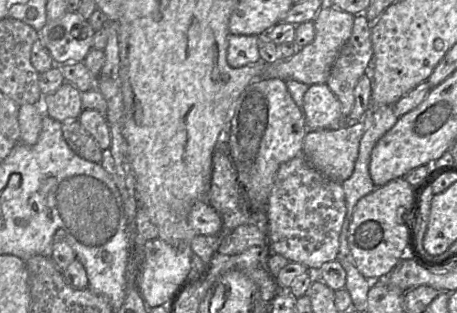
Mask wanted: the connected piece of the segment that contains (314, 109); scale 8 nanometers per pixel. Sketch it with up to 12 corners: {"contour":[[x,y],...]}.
{"contour":[[326,84],[309,86],[301,110],[309,130],[348,124]]}

